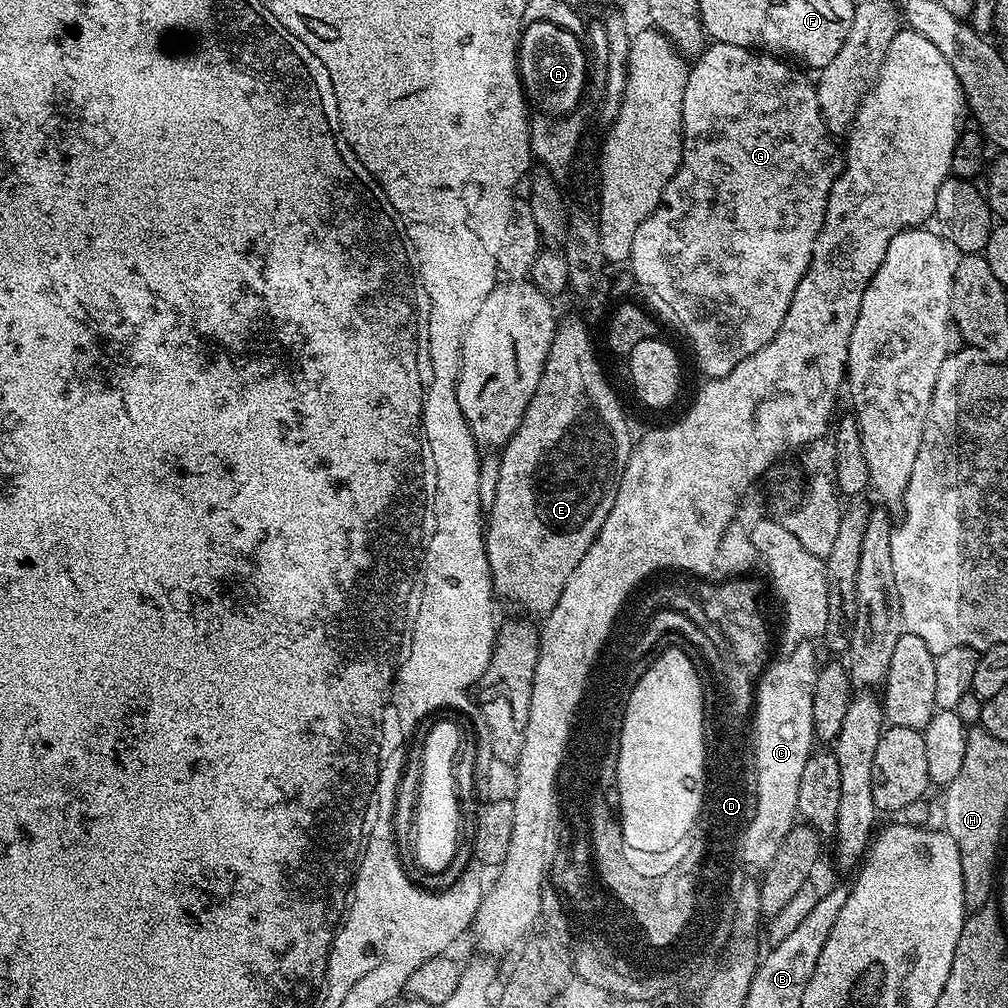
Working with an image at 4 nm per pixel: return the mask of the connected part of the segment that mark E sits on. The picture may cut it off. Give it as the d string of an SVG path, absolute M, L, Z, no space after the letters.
M568 316L556 325L556 333L550 342L550 354L546 358L546 366L542 370L542 378L538 382L538 390L534 390L534 398L530 398L530 406L526 406L526 414L522 414L520 425L509 438L499 453L501 470L498 477L498 490L495 495L494 508L486 514L486 531L484 549L492 571L492 591L501 601L509 600L521 608L521 613L540 612L546 614L554 610L558 598L562 598L562 590L566 586L566 578L574 574L578 562L586 555L586 550L596 541L598 530L602 530L602 522L610 514L610 506L614 506L614 498L618 494L618 486L622 474L626 470L626 462L634 447L634 436L628 433L628 420L624 417L624 408L616 397L614 389L608 385L604 372L600 369L600 360L592 349L592 340L588 337L588 328L576 316Z

